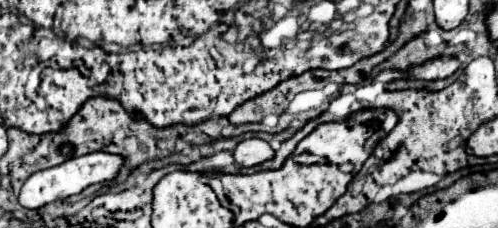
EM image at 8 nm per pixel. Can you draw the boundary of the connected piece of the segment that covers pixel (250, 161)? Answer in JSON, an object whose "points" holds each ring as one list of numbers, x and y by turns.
{"points":[[244,139,238,143,238,147,234,149,234,161,240,167,254,167,260,165,268,159,274,159,276,151,270,147,268,141,264,139]]}

